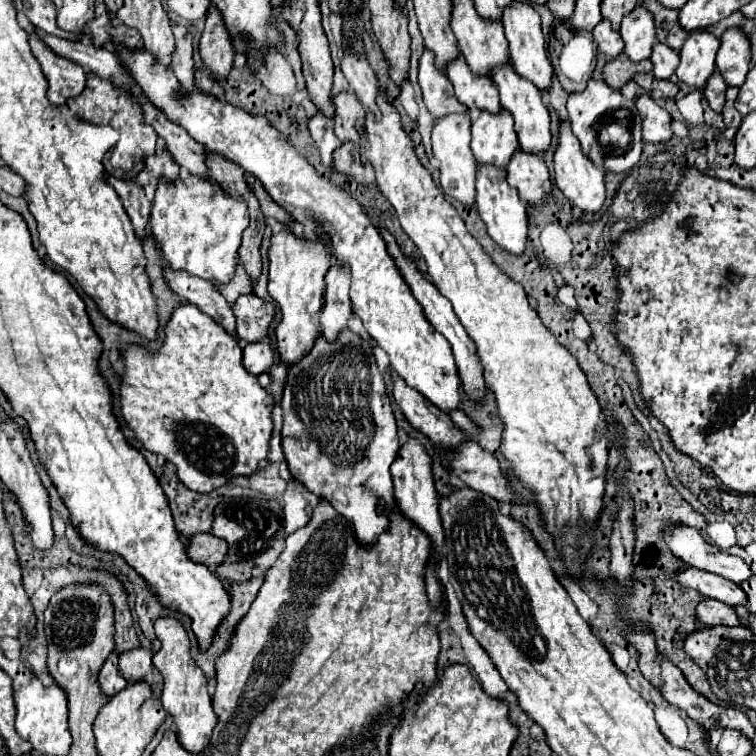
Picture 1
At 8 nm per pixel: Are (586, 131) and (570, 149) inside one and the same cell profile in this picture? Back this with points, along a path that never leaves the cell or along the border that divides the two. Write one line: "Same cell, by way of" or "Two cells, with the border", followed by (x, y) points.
Two cells, with the border (568, 121), (570, 122), (570, 128), (572, 128), (573, 133), (580, 141), (585, 155), (594, 164), (602, 167), (605, 172)

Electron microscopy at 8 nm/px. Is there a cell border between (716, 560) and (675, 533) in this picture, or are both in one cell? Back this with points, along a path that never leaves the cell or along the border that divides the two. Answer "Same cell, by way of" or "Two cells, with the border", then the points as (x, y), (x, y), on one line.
Same cell, by way of (699, 555)

